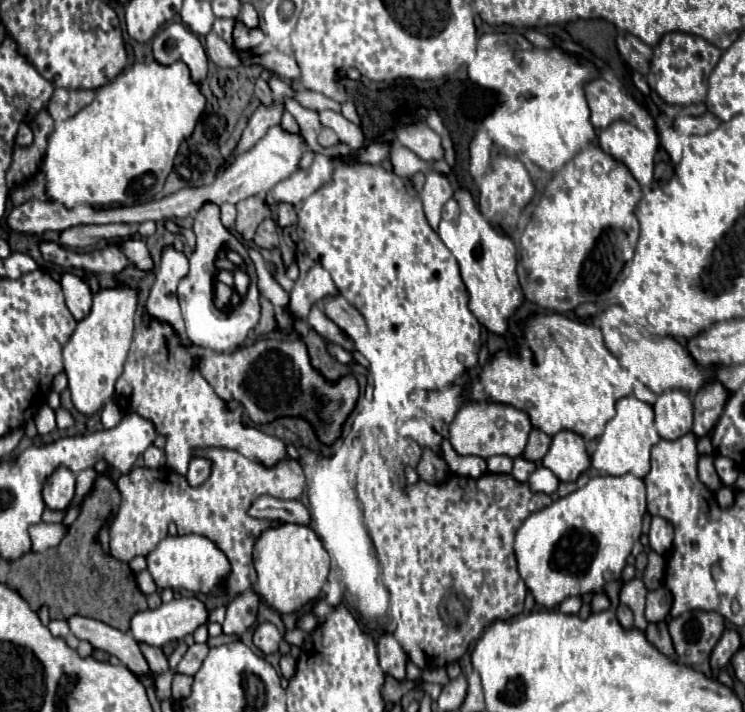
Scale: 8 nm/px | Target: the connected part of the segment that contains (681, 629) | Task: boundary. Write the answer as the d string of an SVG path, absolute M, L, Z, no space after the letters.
M688 611L668 623L680 663L706 661L724 633L724 617L716 611Z

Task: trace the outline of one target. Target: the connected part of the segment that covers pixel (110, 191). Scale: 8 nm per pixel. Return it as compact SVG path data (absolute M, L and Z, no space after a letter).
M156 59L132 63L116 79L96 89L94 101L48 137L42 163L48 197L66 207L152 201L164 189L178 147L194 133L204 109L206 97L182 61L172 65L160 65Z

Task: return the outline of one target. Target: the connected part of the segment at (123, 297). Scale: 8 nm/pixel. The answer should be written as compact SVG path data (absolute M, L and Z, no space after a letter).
M124 283L116 287L102 287L94 293L92 311L84 317L70 341L64 345L64 371L68 375L68 389L74 407L84 413L96 413L106 399L114 395L114 383L122 375L122 367L134 335L134 315L138 307L138 289Z

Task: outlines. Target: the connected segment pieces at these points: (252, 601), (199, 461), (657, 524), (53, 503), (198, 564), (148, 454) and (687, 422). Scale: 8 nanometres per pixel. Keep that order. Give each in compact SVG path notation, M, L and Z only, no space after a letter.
M254 589L238 595L226 609L226 621L222 623L226 635L242 635L254 621L258 609L258 595Z
M194 457L190 461L190 467L188 467L188 473L186 473L186 479L190 485L202 485L208 477L210 477L210 471L212 471L212 461L206 459L206 457Z
M652 517L652 527L648 532L649 546L656 553L666 555L672 545L672 525L664 517Z
M58 467L58 471L54 471L54 475L50 475L50 479L44 483L42 497L48 509L64 511L74 499L74 491L76 491L76 475L66 467Z
M174 535L166 537L158 543L158 547L146 555L148 569L160 589L186 589L192 593L204 593L204 595L226 595L228 589L224 583L232 575L232 565L224 551L202 535Z
M150 445L150 447L144 451L144 463L146 463L148 467L156 467L156 469L158 469L158 467L164 467L164 465L166 465L166 455L164 455L162 449Z
M668 389L654 403L654 423L662 439L678 439L692 429L692 399L682 389Z

